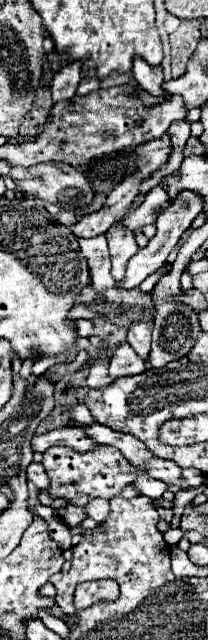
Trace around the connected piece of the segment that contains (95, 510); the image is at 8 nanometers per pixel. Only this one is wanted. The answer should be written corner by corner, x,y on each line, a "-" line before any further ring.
92,499
91,503
85,507
87,515
91,519
95,519
97,523
103,523
107,517
109,517
109,501
105,499

